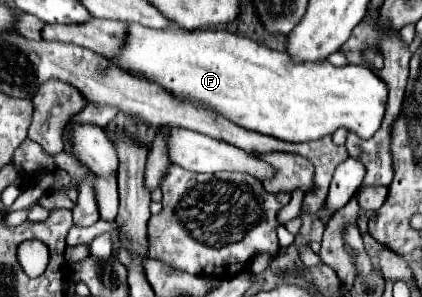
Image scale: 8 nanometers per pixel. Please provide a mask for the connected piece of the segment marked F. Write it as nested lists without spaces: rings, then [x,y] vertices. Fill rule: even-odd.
[[[128,24],[128,32],[120,52],[106,58],[110,66],[122,68],[130,76],[158,84],[170,92],[178,102],[190,102],[204,110],[222,114],[230,122],[268,134],[288,142],[318,140],[326,134],[334,134],[338,128],[356,132],[360,138],[372,138],[382,124],[388,88],[368,66],[332,66],[326,60],[320,62],[296,62],[286,52],[272,50],[256,40],[238,36],[226,30],[188,30],[178,24],[166,28],[146,28],[142,24]]]

